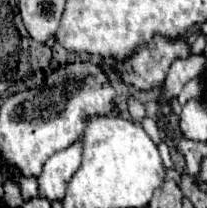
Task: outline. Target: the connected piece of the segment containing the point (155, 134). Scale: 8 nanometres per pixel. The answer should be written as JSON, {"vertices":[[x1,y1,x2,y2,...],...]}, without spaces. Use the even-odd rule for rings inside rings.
{"vertices":[[147,117,145,121,143,121,143,129,147,131,147,135,150,136,150,138,153,140,155,144,159,144,161,140,163,140,163,137,161,135,161,131,158,128,155,120,153,120,150,117]]}

